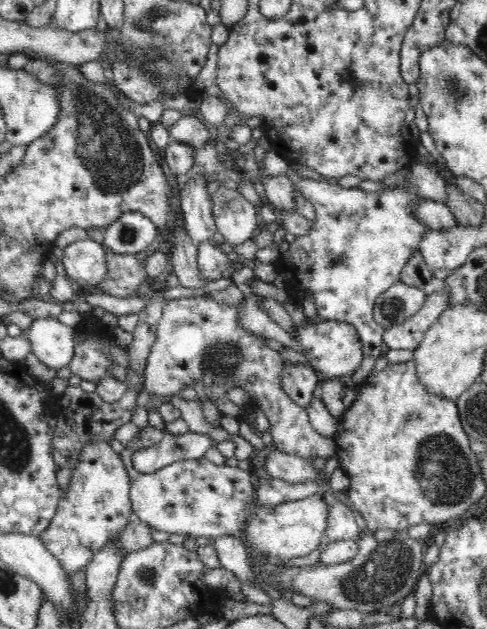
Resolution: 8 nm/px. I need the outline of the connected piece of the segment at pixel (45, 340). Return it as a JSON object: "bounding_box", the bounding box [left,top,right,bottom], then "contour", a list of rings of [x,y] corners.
{"bounding_box":[26,316,75,370],"contour":[[[50,316],[33,320],[26,337],[40,361],[57,370],[68,365],[74,356],[75,330]]]}

